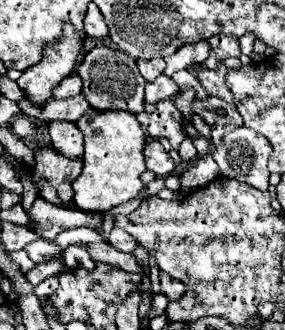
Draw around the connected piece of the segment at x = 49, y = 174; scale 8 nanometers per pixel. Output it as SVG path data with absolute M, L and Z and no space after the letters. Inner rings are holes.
M47 146L41 148L35 154L35 166L33 166L33 182L37 182L41 176L45 176L49 180L49 184L59 192L63 202L71 202L73 200L73 180L79 176L83 162L79 160L69 160L65 156L61 156L55 148Z

